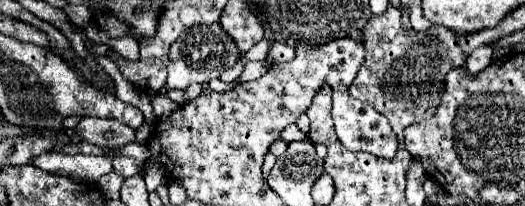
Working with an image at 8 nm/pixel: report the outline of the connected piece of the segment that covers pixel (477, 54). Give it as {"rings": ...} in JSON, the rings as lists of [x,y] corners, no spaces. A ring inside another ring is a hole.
{"rings":[[[478,47],[478,49],[474,49],[470,55],[468,55],[468,59],[466,59],[466,69],[470,71],[470,73],[480,73],[482,69],[486,69],[488,65],[490,65],[490,59],[492,57],[492,49],[490,47]]]}

